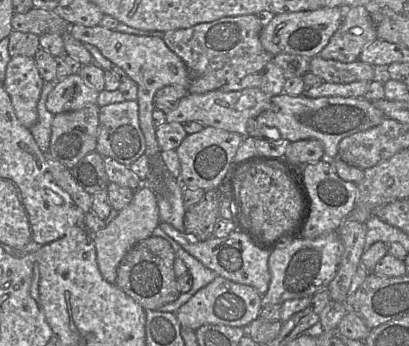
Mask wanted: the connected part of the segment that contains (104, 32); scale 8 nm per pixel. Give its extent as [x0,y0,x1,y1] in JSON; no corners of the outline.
[70,25,189,196]

